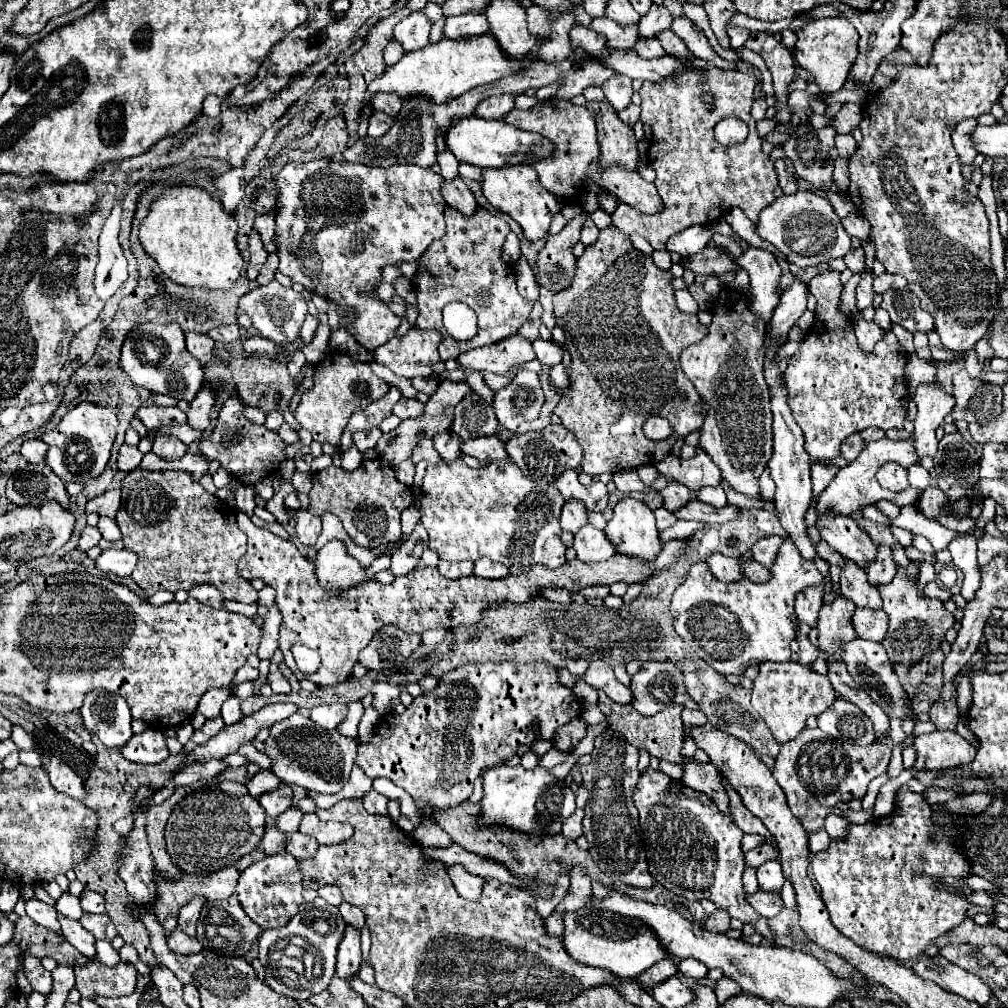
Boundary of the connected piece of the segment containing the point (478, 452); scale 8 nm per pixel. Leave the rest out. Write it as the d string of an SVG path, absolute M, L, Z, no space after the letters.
M477 436L477 438L469 438L461 442L461 452L467 456L473 456L477 460L487 460L487 462L497 462L507 458L505 452L505 444L495 436Z

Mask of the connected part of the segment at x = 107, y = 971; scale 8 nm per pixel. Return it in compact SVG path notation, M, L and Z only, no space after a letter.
M91 961L85 966L75 966L75 988L81 992L81 998L115 998L115 996L127 996L133 994L137 984L137 968L133 964L117 964L113 968L106 967L98 961Z

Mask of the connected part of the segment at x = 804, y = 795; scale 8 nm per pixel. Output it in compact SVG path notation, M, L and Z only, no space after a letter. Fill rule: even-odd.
M803 728L795 740L781 746L779 756L775 758L773 778L783 788L789 808L801 820L803 828L807 832L815 832L823 828L823 820L831 808L865 796L869 782L885 774L889 756L891 750L879 742L869 746L853 746L849 742L827 736L819 728Z

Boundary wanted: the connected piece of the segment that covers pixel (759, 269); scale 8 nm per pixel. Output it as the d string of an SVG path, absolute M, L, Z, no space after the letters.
M749 248L737 258L737 264L743 266L751 278L751 288L749 288L751 310L757 316L763 316L765 322L771 320L771 312L779 302L779 296L775 292L781 276L777 258L767 250Z

